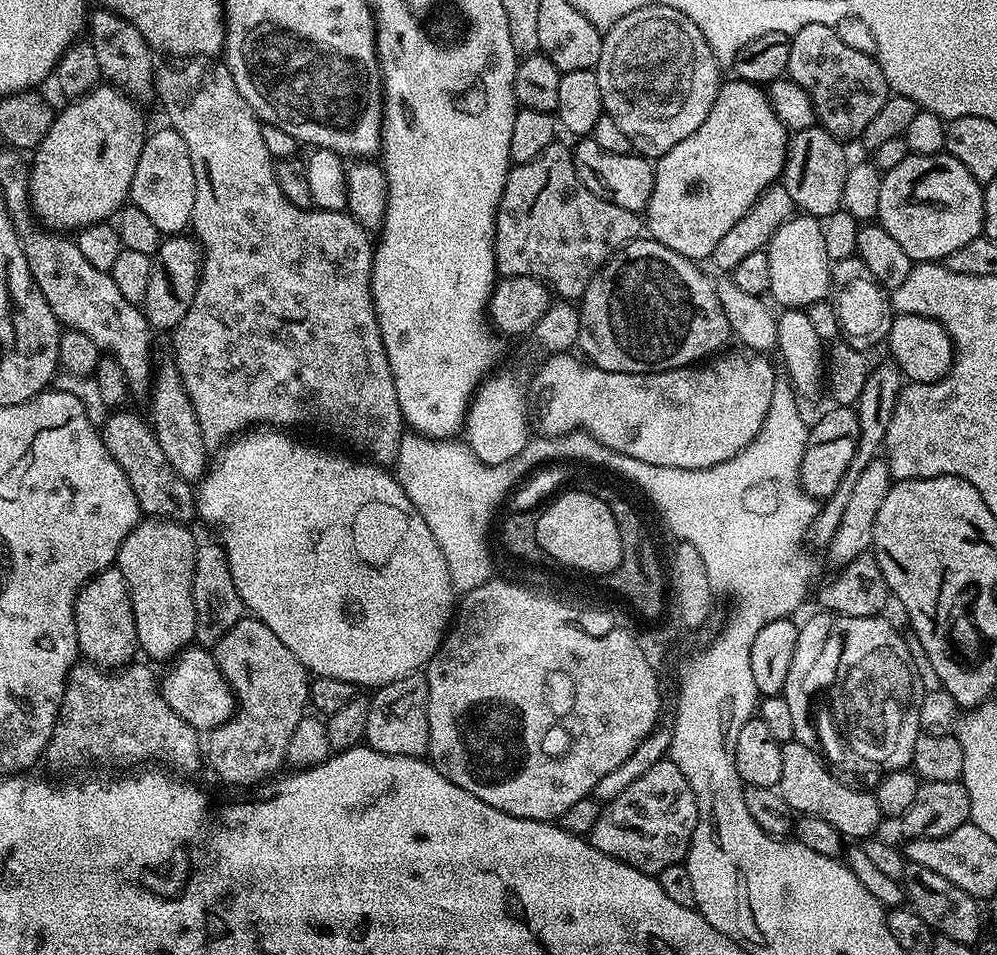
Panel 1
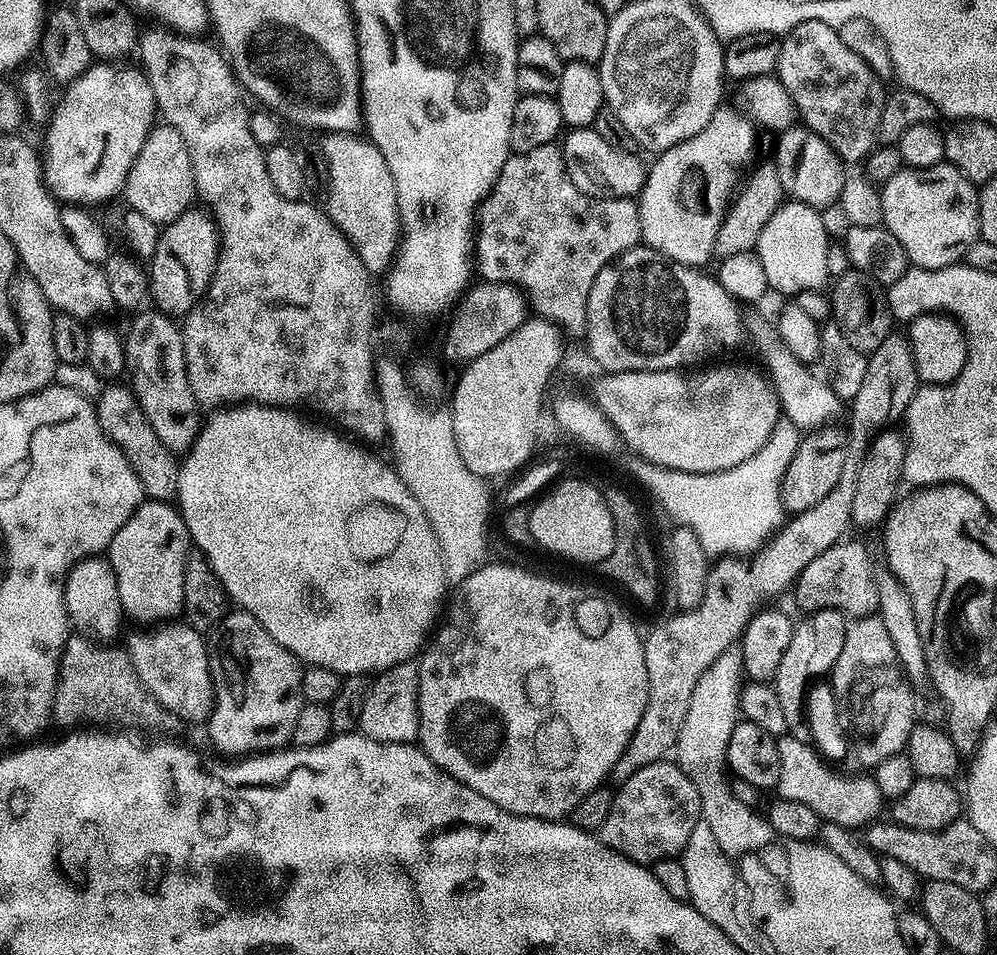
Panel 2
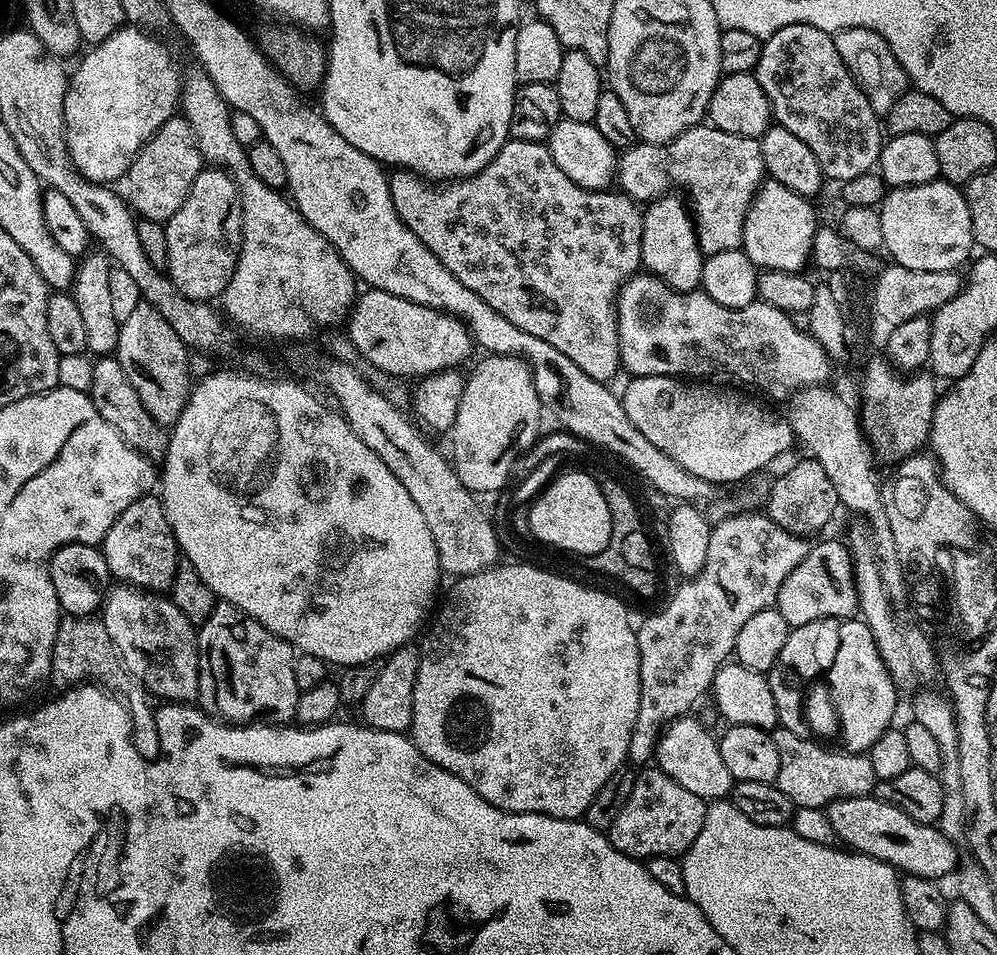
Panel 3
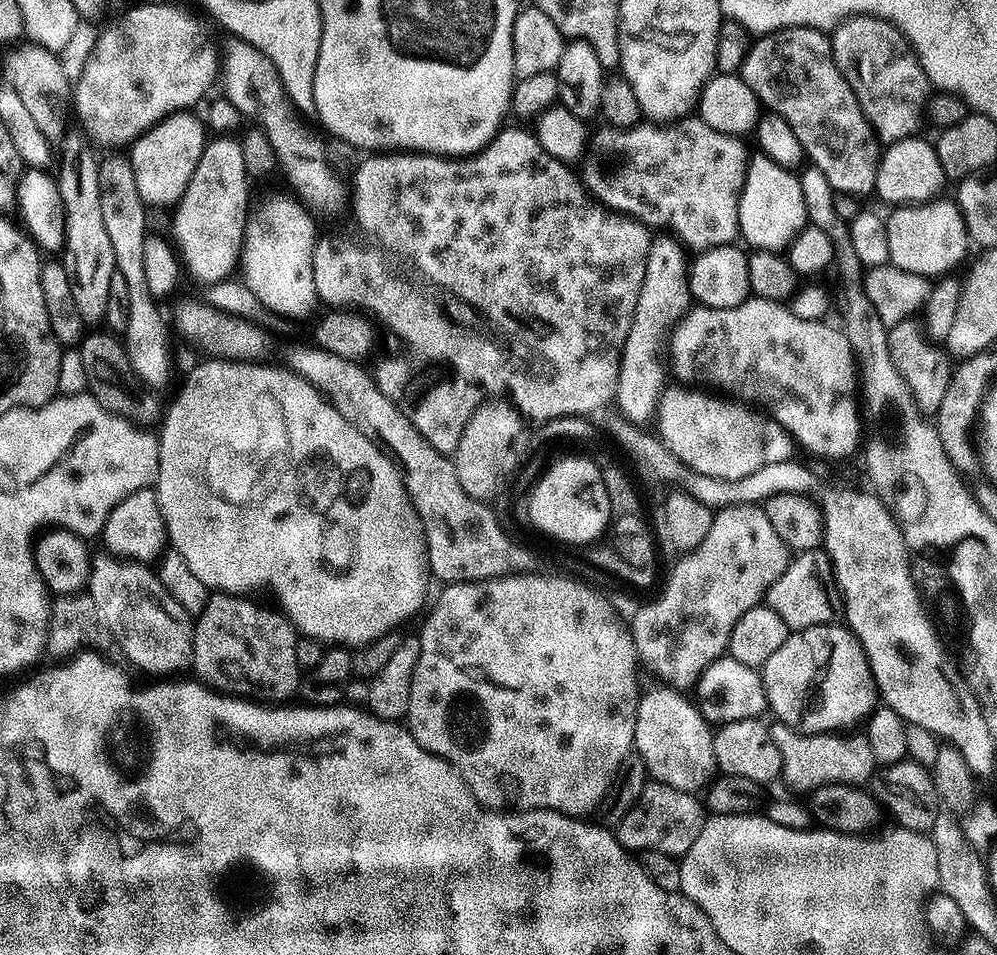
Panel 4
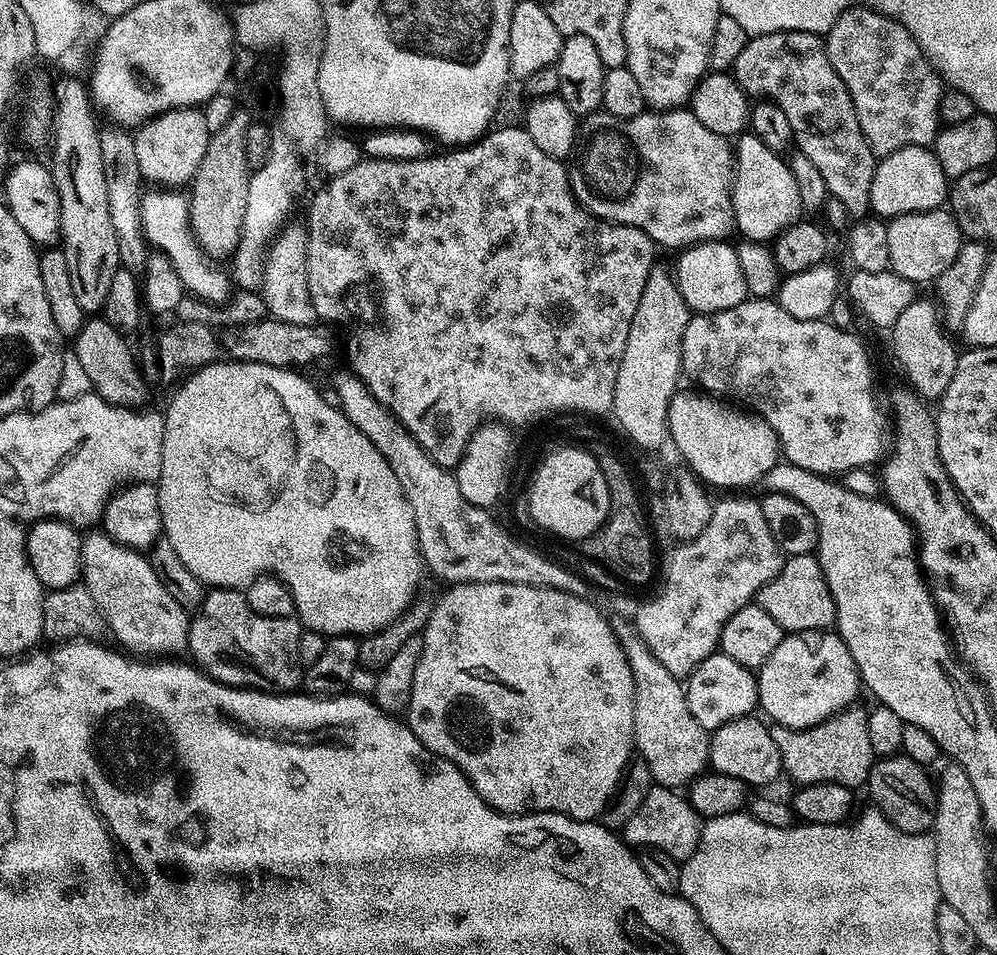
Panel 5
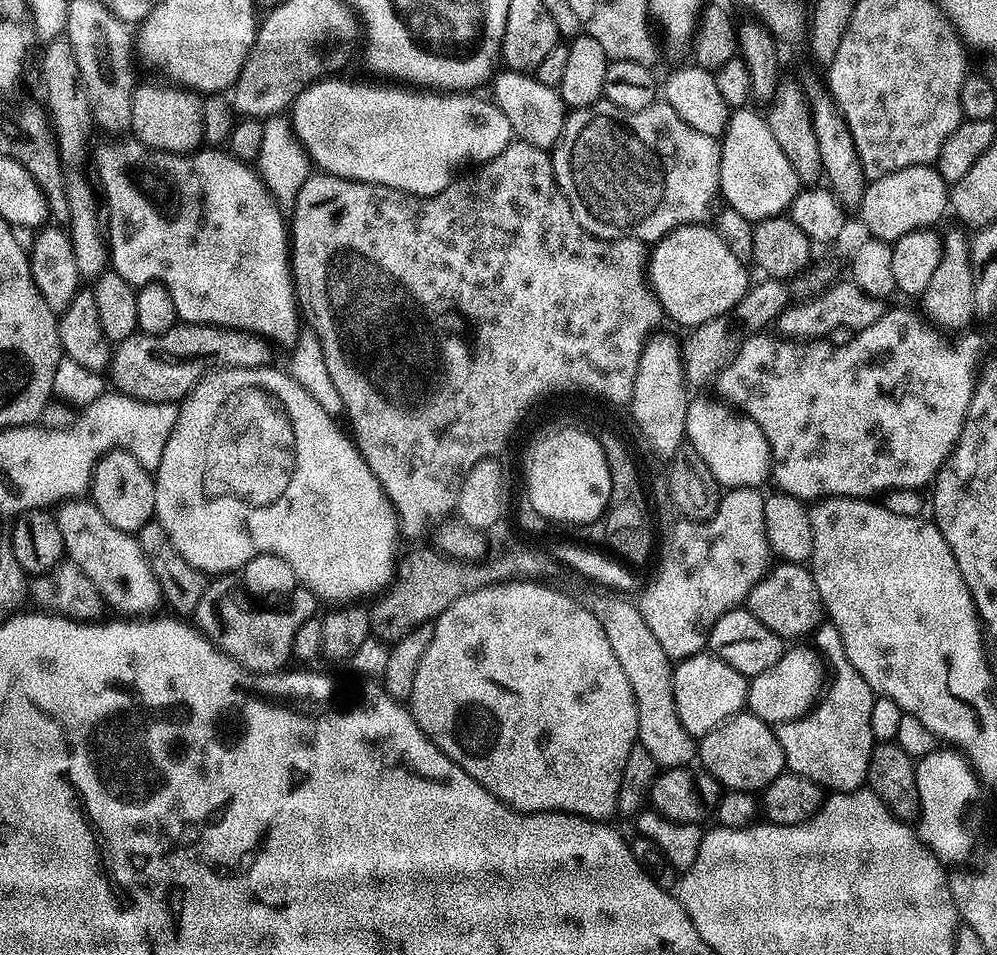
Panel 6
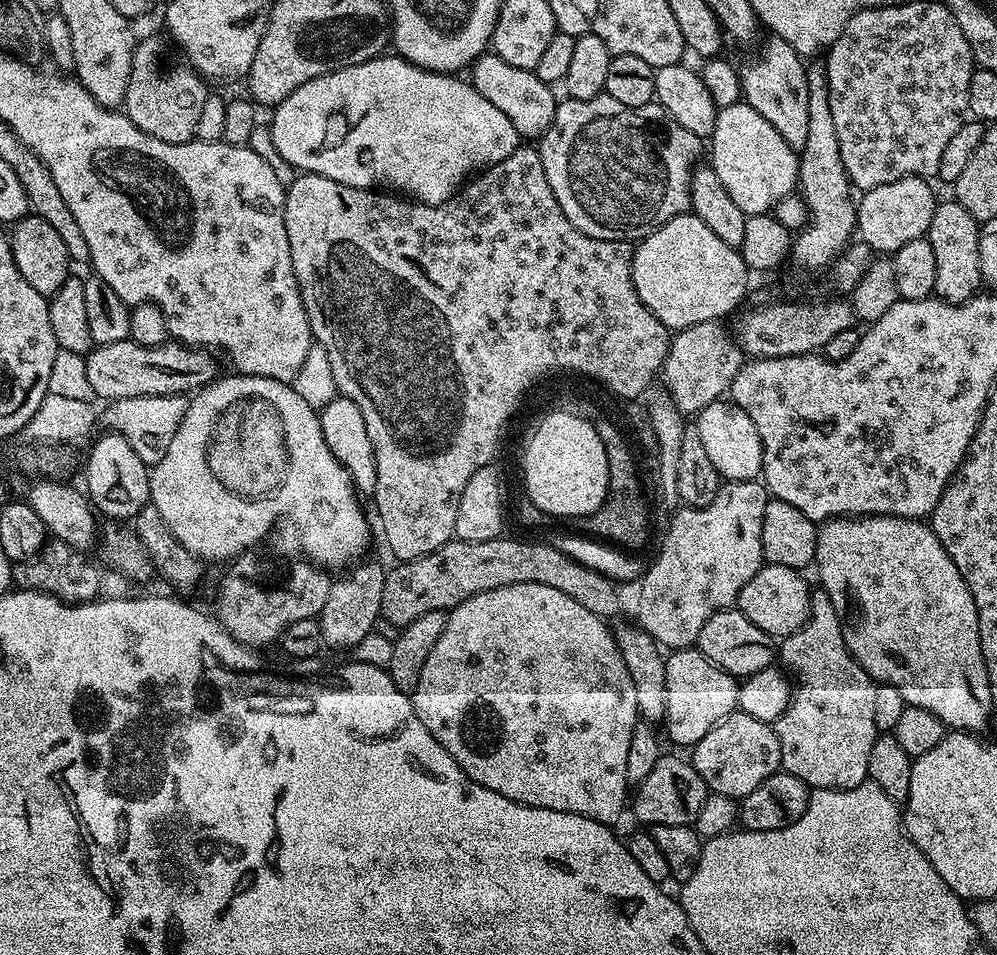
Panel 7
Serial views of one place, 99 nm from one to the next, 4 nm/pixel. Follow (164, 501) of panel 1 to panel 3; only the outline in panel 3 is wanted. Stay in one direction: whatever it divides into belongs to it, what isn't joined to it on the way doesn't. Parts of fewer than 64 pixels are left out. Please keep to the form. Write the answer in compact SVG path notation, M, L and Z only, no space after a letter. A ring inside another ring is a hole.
M115 355L99 357L94 363L94 382L90 395L98 414L122 434L122 438L136 452L153 462L163 461L164 452L168 448L168 432L165 425L150 418L150 410L142 406L142 398L138 398L138 390L130 386L130 378L126 378L126 370L117 362Z

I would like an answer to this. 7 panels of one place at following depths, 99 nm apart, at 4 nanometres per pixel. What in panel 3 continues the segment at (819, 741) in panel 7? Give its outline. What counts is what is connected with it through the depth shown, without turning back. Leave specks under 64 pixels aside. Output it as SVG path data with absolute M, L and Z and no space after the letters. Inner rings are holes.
M781 727L772 732L772 741L778 746L778 778L774 783L782 790L782 794L786 794L786 798L790 798L796 808L827 809L828 804L835 800L869 795L878 783L874 766L870 764L868 755L863 752L835 752L832 748L823 748L822 745L816 744L815 739L807 740Z

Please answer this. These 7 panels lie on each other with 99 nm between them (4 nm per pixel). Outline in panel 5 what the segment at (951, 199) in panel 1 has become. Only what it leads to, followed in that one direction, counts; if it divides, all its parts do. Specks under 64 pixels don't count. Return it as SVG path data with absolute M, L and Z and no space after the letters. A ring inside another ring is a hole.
M937 210L895 216L887 221L887 226L886 239L890 245L891 271L906 278L911 284L931 285L958 257L962 233L951 211Z

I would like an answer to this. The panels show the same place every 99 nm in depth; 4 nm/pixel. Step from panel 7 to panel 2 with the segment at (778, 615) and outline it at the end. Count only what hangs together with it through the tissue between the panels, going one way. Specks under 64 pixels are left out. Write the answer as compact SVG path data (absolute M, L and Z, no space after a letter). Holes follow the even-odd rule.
M845 538L839 544L822 550L806 570L796 579L796 604L804 614L813 612L843 612L849 618L873 615L878 609L877 569L872 568L868 552L856 540Z

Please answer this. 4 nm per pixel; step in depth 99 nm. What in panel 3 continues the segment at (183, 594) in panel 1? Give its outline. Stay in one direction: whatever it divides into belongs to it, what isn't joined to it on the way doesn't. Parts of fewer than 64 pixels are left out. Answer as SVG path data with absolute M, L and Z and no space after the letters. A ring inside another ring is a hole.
M149 494L130 502L130 506L118 514L114 526L110 526L102 541L102 551L109 577L113 581L157 594L171 589L178 549L170 522L166 522L166 510L159 495Z

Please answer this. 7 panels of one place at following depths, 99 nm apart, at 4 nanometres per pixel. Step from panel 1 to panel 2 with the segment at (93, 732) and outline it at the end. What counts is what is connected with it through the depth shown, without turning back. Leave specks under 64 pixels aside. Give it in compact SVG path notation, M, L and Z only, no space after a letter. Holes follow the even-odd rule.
M83 634L69 635L60 655L60 669L56 679L56 697L52 703L55 723L78 726L82 720L113 720L116 724L156 724L166 713L155 698L146 691L136 677L134 666L123 647L91 639Z

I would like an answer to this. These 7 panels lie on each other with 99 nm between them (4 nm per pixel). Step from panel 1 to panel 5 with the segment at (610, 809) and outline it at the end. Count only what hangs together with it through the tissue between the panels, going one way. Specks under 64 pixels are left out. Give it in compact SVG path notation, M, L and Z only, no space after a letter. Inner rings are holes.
M653 786L646 794L642 806L638 806L630 822L626 822L622 830L622 839L625 844L637 849L666 850L670 858L683 862L690 858L690 854L694 854L703 828L704 820L677 789Z

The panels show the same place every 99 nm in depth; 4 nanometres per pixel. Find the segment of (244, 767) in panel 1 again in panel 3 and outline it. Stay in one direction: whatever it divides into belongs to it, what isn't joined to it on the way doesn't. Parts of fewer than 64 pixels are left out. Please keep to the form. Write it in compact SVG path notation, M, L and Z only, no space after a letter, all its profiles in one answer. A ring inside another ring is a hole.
M217 603L210 618L199 625L196 649L200 655L198 704L205 712L237 726L267 717L267 712L272 712L271 723L281 726L296 720L301 694L294 679L297 653L293 645L266 630L260 620L250 618L232 604Z

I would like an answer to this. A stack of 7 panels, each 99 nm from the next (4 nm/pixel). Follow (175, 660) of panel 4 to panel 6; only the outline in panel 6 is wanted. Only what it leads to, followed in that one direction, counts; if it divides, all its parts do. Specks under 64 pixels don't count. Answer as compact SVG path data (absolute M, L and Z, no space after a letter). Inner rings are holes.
M77 498L70 501L63 501L55 511L58 528L62 533L67 559L79 566L84 574L94 584L105 605L112 611L124 618L148 618L153 615L156 607L161 607L162 597L158 578L154 578L154 570L150 570L150 562L146 562L146 554L142 554L142 546L138 546L133 533L118 530L106 521L102 512L96 504L86 498Z

